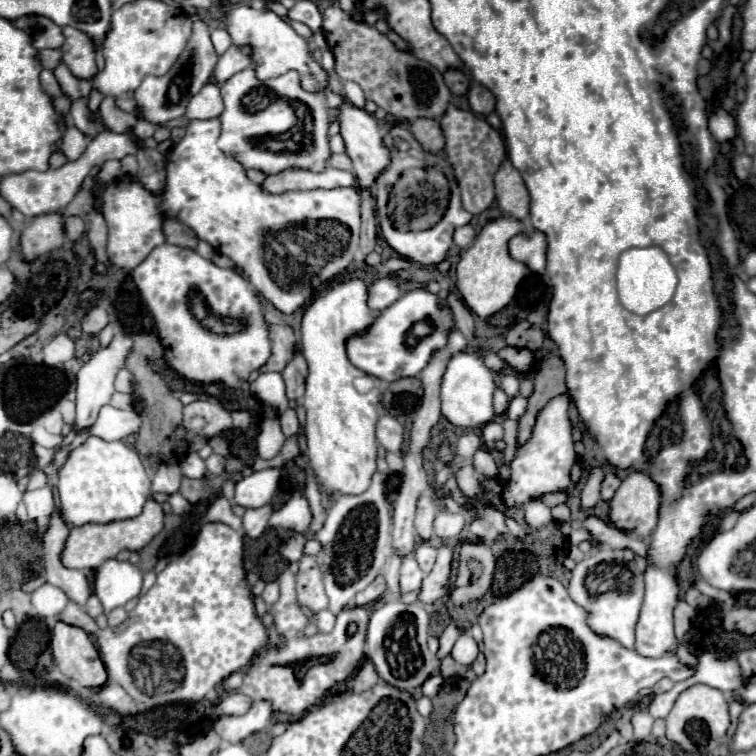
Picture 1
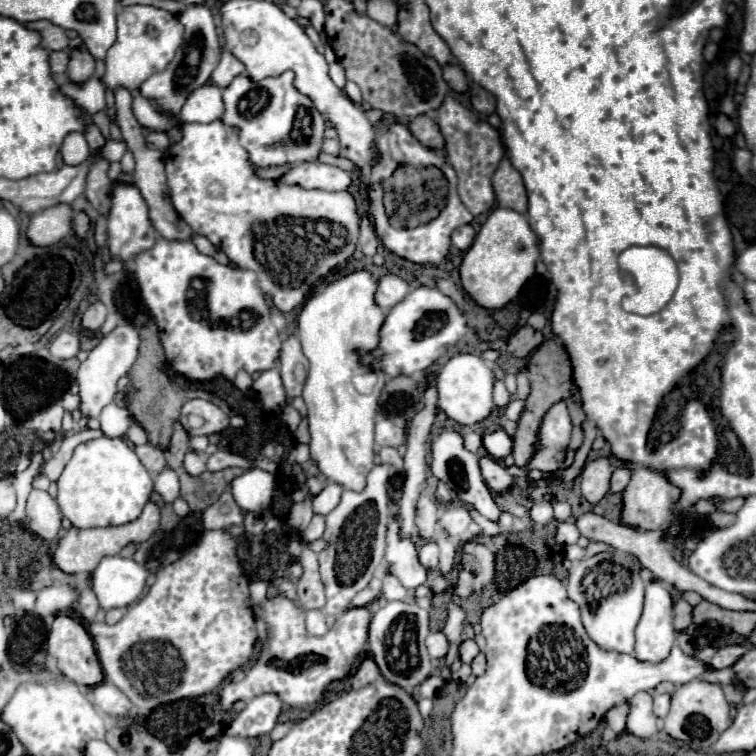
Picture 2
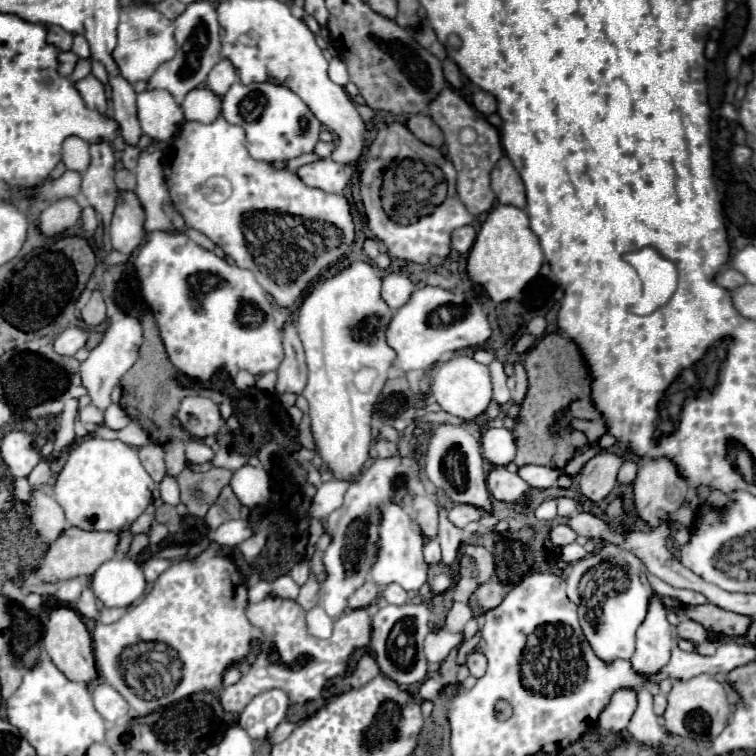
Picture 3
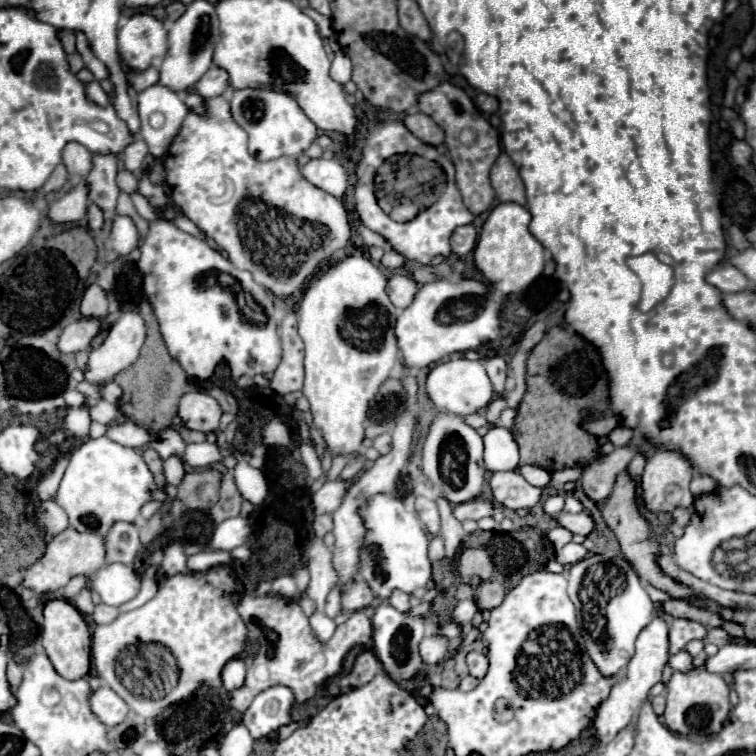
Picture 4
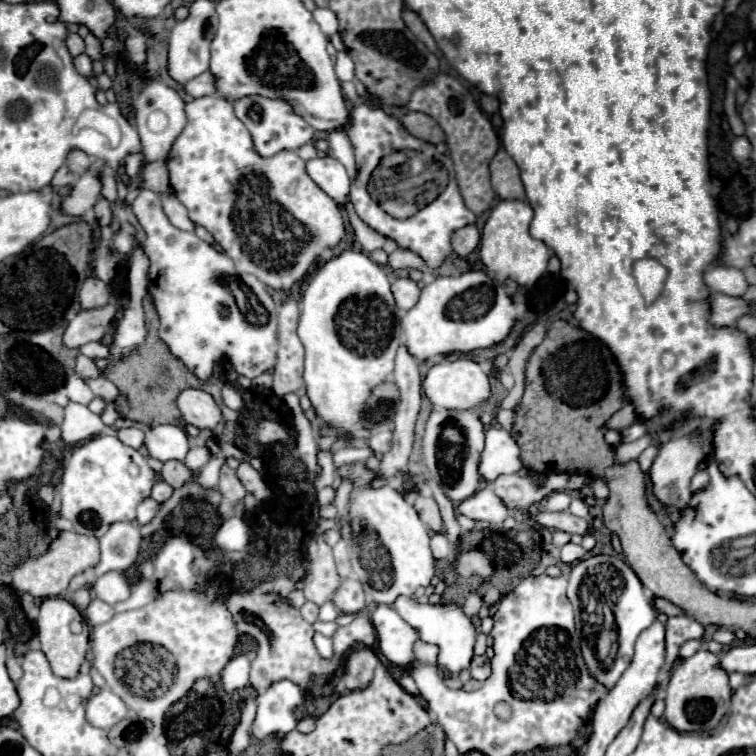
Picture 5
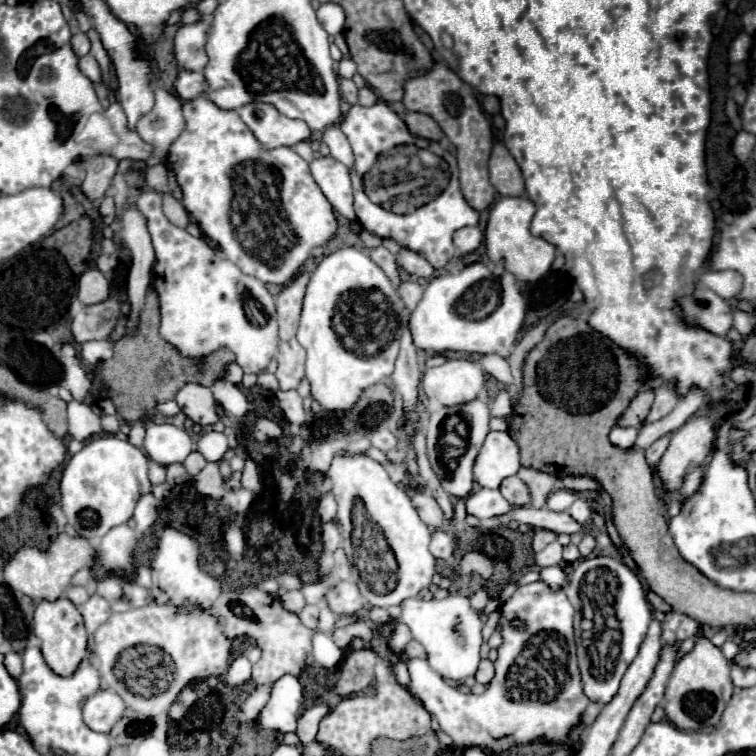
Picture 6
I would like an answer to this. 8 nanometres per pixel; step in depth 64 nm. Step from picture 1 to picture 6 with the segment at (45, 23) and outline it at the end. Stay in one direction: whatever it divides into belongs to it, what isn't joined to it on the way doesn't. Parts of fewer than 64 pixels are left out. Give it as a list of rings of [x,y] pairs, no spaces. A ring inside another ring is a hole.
[[[78,32],[72,36],[72,48],[76,52],[76,56],[86,56],[90,52],[90,38],[84,32]]]

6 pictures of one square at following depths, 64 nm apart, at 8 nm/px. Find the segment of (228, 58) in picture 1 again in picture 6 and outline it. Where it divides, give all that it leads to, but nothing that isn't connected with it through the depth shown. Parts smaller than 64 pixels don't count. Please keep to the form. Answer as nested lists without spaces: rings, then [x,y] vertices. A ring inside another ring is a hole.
[[[178,72],[174,80],[174,90],[182,100],[192,100],[204,94],[206,82],[200,72]]]

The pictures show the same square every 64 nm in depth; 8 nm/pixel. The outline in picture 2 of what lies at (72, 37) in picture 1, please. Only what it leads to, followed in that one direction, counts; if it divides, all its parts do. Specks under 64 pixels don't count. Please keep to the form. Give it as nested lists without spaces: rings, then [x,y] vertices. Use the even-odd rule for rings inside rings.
[[[76,50],[72,52],[70,64],[68,64],[68,76],[72,82],[84,82],[94,74],[94,58],[88,50]]]

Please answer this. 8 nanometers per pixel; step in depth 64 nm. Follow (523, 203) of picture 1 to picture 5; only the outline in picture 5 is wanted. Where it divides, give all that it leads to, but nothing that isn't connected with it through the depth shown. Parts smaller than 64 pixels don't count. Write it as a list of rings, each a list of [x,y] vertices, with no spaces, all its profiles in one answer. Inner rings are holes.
[[[500,148],[496,152],[496,156],[490,162],[490,174],[492,174],[492,188],[496,190],[496,194],[508,196],[512,200],[522,200],[524,198],[524,186],[520,180],[520,170],[516,166],[516,162],[508,156],[508,152],[504,152],[504,148]]]

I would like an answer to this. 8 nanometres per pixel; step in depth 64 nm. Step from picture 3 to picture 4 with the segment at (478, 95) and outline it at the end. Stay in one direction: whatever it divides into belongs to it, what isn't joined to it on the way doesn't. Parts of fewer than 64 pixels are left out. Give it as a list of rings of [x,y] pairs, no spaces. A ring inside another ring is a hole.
[[[478,94],[476,106],[484,114],[494,114],[498,110],[498,100],[494,96],[490,96],[490,94]]]

